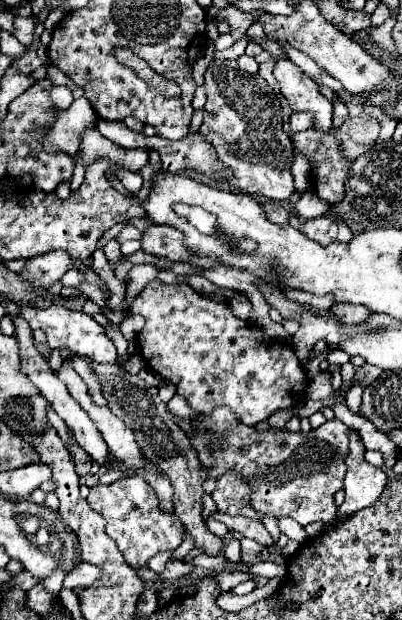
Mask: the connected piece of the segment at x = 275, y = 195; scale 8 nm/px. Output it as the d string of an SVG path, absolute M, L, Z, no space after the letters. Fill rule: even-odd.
M213 60L205 72L205 118L201 124L201 134L217 150L219 160L233 170L233 178L227 182L231 188L239 188L251 196L265 196L275 202L287 200L295 192L291 164L293 164L293 146L291 138L283 132L281 126L281 104L273 88L259 76L239 70L237 60Z

